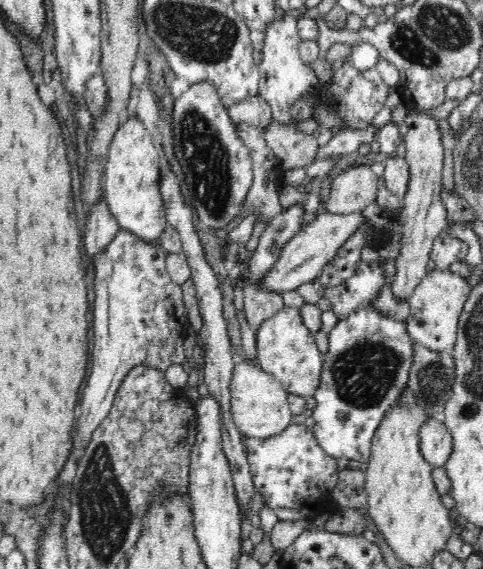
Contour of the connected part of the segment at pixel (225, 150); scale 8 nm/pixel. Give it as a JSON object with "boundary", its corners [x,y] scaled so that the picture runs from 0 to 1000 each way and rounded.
{"boundary":[[[408,146],[383,160],[358,188],[362,276],[383,302],[387,343],[400,353],[406,385],[443,408],[466,404],[491,385],[497,364],[524,325],[522,279],[511,257],[491,237],[489,220],[437,146]]]}

